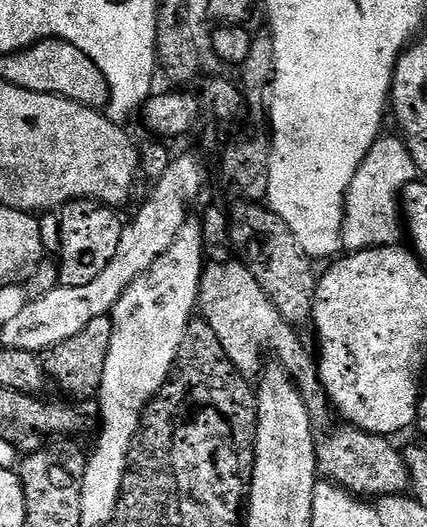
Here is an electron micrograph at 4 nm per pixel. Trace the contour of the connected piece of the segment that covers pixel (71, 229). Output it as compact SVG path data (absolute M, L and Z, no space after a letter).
M72 200L60 209L62 222L62 250L59 255L60 287L78 288L95 282L103 270L121 249L123 220L116 216L114 209L97 200Z

